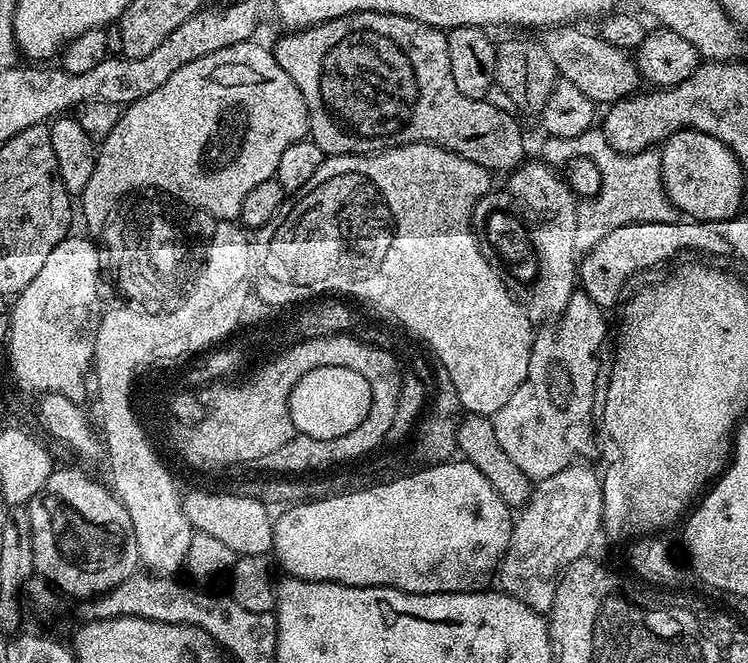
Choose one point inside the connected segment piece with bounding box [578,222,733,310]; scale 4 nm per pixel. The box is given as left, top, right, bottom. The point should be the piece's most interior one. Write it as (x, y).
(603, 272)

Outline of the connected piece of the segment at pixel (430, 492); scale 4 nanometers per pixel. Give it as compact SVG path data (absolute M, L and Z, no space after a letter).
M463 458L453 459L451 462L445 462L443 464L435 464L433 468L424 468L420 472L409 472L407 476L397 476L394 480L386 480L379 484L376 484L373 488L359 488L356 492L344 492L341 496L332 496L328 500L313 500L311 504L294 504L283 509L284 512L279 517L275 517L272 526L272 547L271 551L276 552L276 560L285 568L287 575L292 578L299 578L302 580L334 580L338 584L374 584L377 586L383 586L385 588L397 588L403 592L475 592L483 589L484 584L488 579L493 579L494 573L500 567L500 559L504 557L504 552L508 549L508 543L510 542L510 534L512 533L512 522L514 519L513 513L508 508L506 502L502 502L498 496L497 490L494 490L493 486L490 486L490 482L487 478Z

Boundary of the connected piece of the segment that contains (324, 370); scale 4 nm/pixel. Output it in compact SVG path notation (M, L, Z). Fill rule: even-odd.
M326 365L302 374L288 396L287 405L297 433L326 440L342 438L342 434L350 434L350 430L362 426L366 414L370 414L371 398L370 382L362 374L344 365Z

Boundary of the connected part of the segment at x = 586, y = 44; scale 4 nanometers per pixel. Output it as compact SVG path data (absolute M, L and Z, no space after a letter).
M572 24L553 25L541 35L540 43L551 54L557 73L563 79L573 82L582 94L597 104L613 104L633 95L640 86L635 61L623 49L610 46L599 35L588 34L578 28Z

